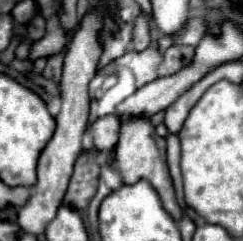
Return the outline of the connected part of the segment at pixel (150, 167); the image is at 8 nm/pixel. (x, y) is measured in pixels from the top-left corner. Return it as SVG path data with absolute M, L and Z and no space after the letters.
M127 121L127 125L121 125L119 131L119 141L115 145L115 161L113 161L115 171L121 175L121 181L125 185L137 183L139 179L145 179L153 185L153 189L159 193L161 203L165 211L177 221L181 217L181 209L175 201L169 169L167 169L167 159L165 159L165 139L159 139L155 135L155 129L151 121Z

